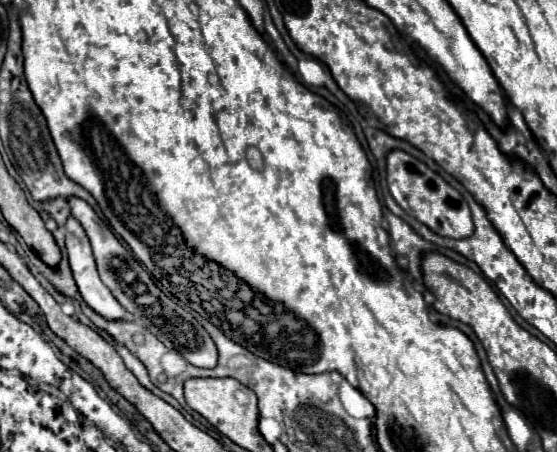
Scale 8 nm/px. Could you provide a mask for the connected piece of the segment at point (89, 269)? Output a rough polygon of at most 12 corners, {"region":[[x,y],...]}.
{"region":[[72,216],[66,250],[84,302],[106,320],[132,316],[102,284],[86,232]]}

